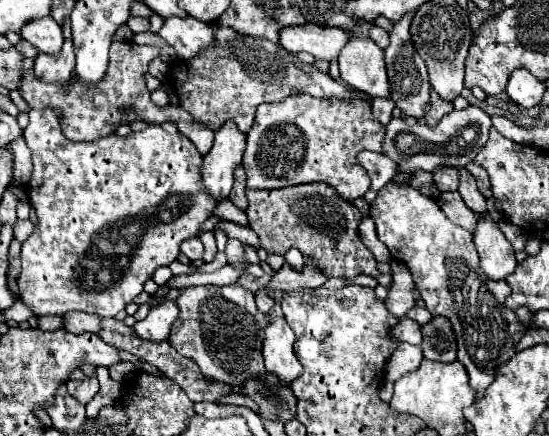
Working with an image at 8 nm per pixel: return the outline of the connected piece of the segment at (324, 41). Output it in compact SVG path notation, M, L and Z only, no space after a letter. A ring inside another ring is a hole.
M314 23L280 29L280 45L290 53L306 51L316 59L332 61L340 55L348 35L338 27L318 27Z

